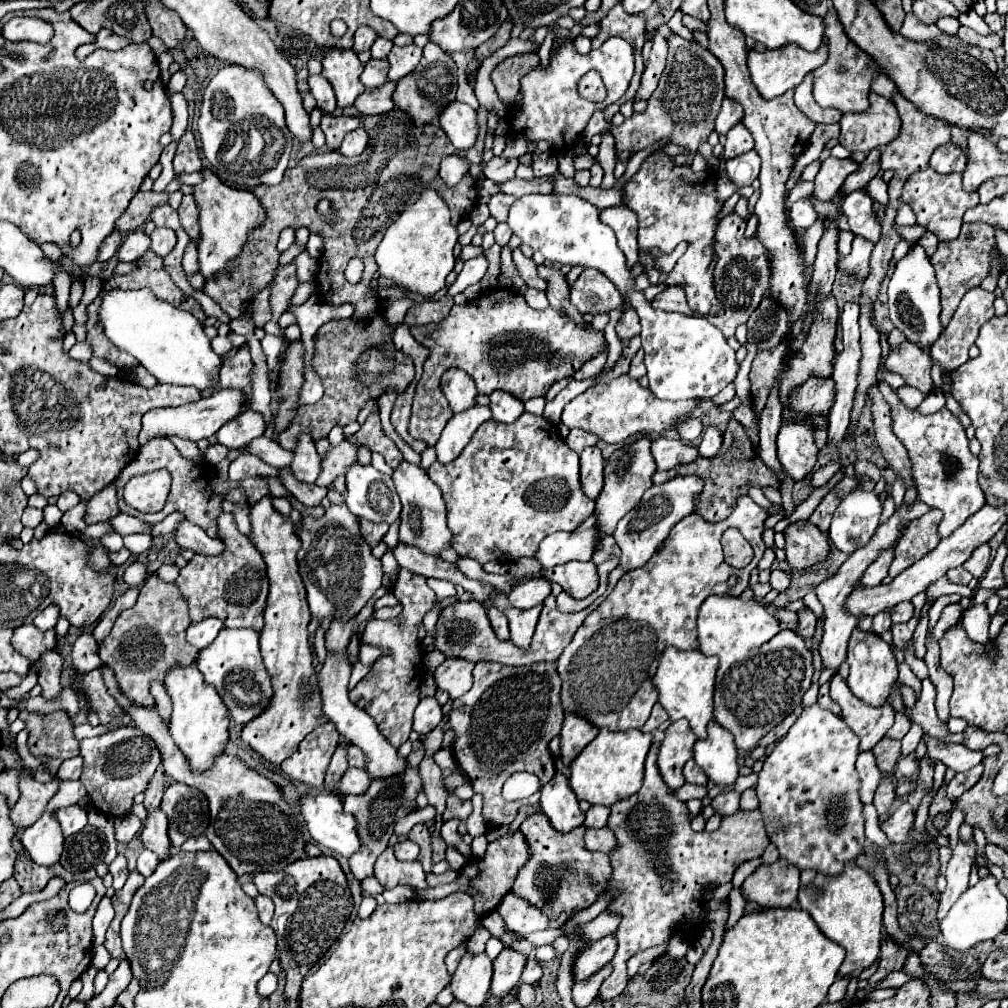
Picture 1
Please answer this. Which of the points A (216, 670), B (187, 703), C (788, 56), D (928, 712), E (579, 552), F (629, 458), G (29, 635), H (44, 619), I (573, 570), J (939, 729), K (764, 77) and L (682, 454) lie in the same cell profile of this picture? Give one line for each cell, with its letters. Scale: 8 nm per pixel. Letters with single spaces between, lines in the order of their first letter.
A
B
C K
D J
E
F
G
H
I
L

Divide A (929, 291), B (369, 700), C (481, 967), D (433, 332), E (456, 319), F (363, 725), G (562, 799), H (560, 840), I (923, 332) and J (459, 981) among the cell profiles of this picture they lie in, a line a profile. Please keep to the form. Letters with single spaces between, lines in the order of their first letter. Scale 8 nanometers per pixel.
A I
B
C J
D E
F
G
H

